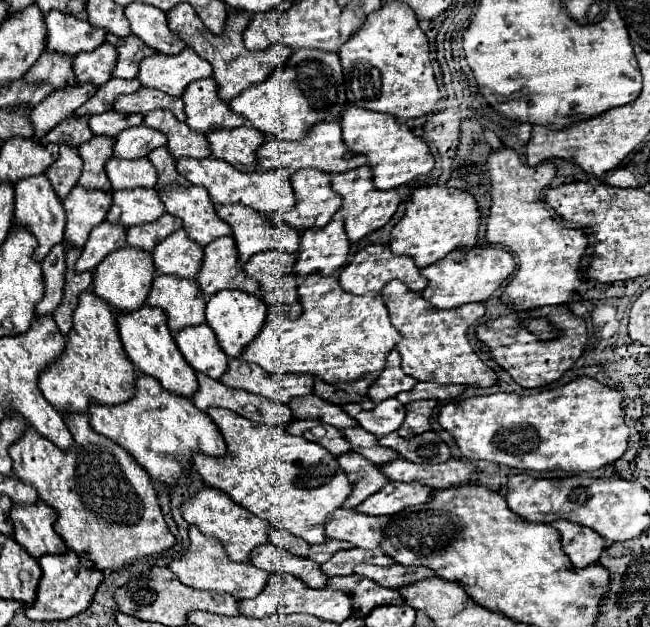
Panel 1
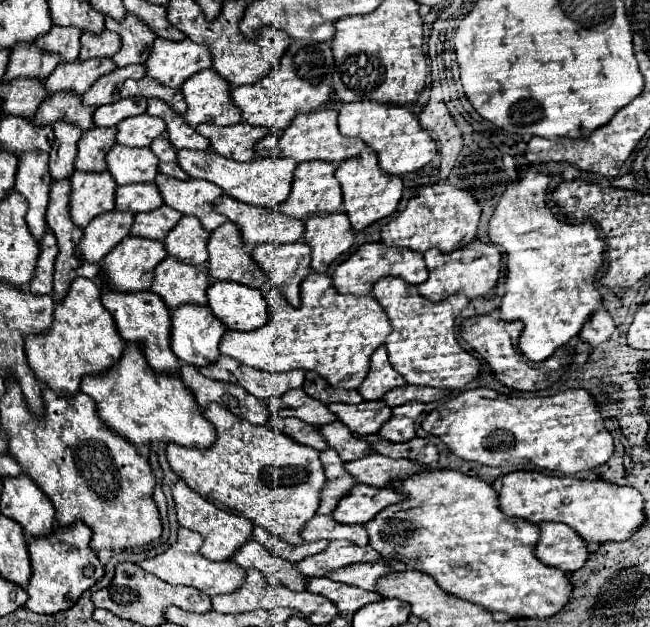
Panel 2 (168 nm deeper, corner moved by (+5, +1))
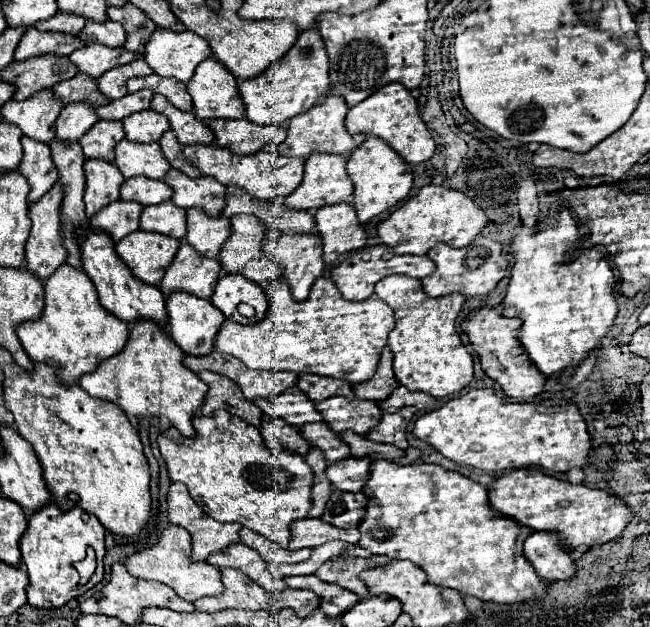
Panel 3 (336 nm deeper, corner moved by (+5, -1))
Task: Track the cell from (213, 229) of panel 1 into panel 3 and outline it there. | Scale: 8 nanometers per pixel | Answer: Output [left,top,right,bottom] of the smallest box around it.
[164,169,226,217]

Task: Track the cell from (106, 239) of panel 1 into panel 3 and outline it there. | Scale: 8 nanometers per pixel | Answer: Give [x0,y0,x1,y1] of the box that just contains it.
[90,201,142,243]

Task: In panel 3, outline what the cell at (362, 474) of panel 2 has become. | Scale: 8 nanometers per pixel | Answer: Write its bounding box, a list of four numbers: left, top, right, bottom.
[326,457,372,493]

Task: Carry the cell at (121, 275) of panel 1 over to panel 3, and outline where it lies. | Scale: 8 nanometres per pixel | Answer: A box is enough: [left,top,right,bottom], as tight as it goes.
[116,229,180,285]

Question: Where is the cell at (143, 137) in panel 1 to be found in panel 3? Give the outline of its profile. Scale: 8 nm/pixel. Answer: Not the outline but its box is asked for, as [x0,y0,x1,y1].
[122,109,170,143]

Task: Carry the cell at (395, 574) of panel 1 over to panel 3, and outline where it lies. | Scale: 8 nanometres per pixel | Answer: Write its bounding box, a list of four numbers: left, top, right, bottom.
[316,559,370,599]

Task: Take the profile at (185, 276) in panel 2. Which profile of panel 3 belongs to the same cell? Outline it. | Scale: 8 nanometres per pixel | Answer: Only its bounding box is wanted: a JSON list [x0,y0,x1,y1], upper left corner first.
[160,243,218,299]

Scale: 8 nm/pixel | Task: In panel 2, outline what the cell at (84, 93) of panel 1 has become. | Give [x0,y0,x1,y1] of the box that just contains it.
[46,57,116,95]

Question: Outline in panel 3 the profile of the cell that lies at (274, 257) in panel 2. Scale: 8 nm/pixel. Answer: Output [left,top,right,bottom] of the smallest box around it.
[264,233,324,301]

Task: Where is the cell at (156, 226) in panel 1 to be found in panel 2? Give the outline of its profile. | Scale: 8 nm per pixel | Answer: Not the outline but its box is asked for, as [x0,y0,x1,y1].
[130,205,182,239]

